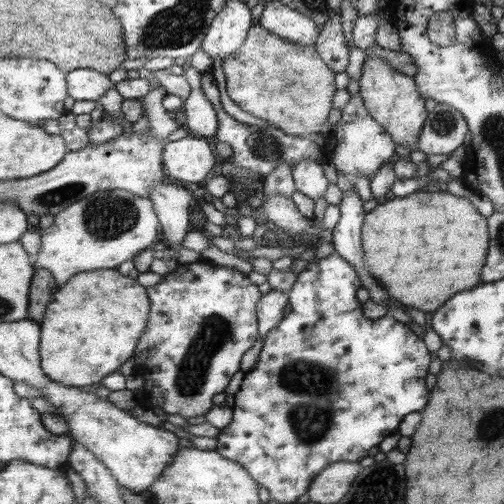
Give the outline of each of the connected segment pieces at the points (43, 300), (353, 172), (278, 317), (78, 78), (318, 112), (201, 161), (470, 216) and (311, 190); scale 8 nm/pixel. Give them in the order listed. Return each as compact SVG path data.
M35 268L35 276L32 280L30 290L31 304L28 318L36 320L38 324L41 324L46 316L48 304L58 290L59 284L56 282L56 278L52 276L50 270Z
M352 96L352 100L342 109L342 118L333 126L333 135L327 149L328 159L334 162L338 174L344 173L352 182L361 177L371 179L383 168L382 164L388 158L397 156L395 142L386 129L368 113L361 96Z
M276 288L263 294L263 298L259 300L258 304L259 329L262 340L285 317L288 302L288 294Z
M76 69L68 73L71 101L100 100L114 83L107 75L92 69Z
M256 25L248 31L248 40L244 42L240 50L222 58L222 68L228 96L242 110L268 121L272 124L272 128L279 128L285 134L299 138L310 137L313 133L318 134L330 114L332 97L336 92L334 72L328 68L327 62L319 55L315 45L304 46L284 40L262 25Z
M190 133L182 140L168 141L163 146L163 164L172 180L202 182L216 166L216 156L208 139L193 137Z
M446 191L389 198L365 214L361 238L364 266L386 292L406 306L434 312L456 292L474 288L488 252L488 226L470 200Z
M310 157L298 161L292 169L292 175L296 191L306 194L313 200L324 198L330 182L326 179L318 161Z

